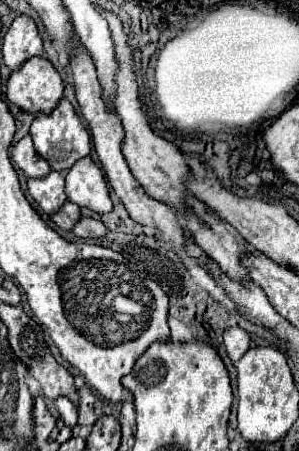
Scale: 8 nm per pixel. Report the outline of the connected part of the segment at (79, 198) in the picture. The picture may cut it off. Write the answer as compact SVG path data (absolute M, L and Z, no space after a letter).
M90 157L76 161L76 165L66 173L66 195L78 207L88 207L96 213L112 211L104 173Z

